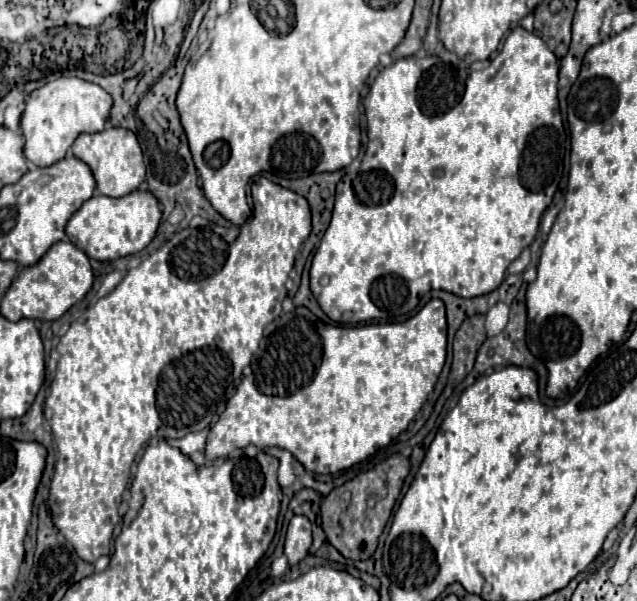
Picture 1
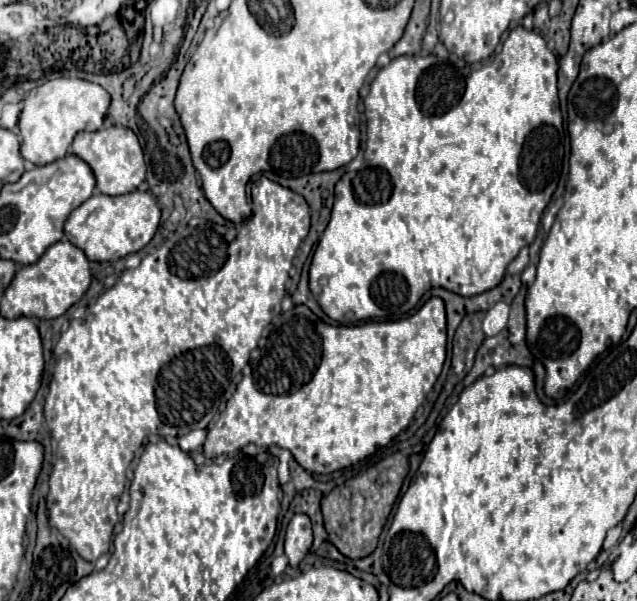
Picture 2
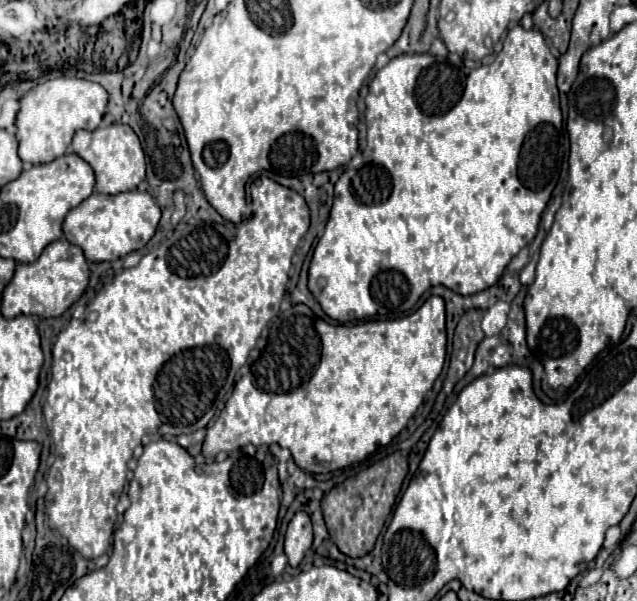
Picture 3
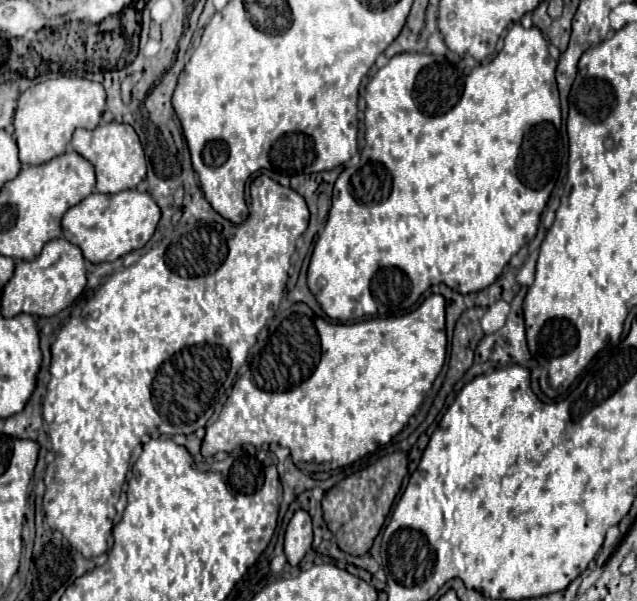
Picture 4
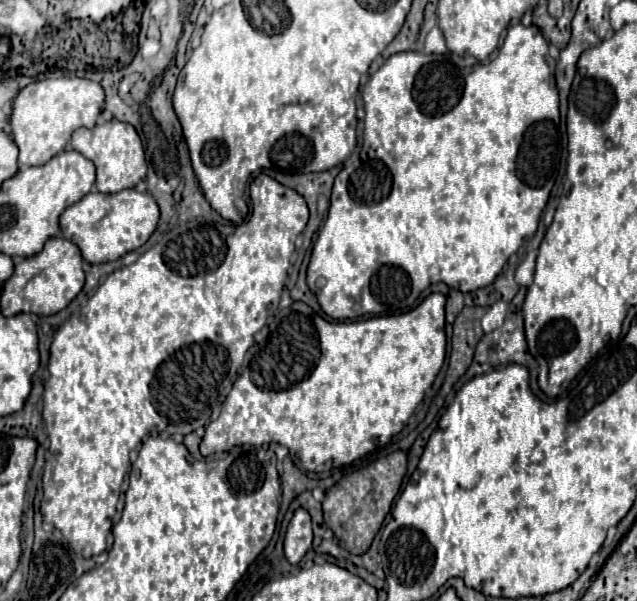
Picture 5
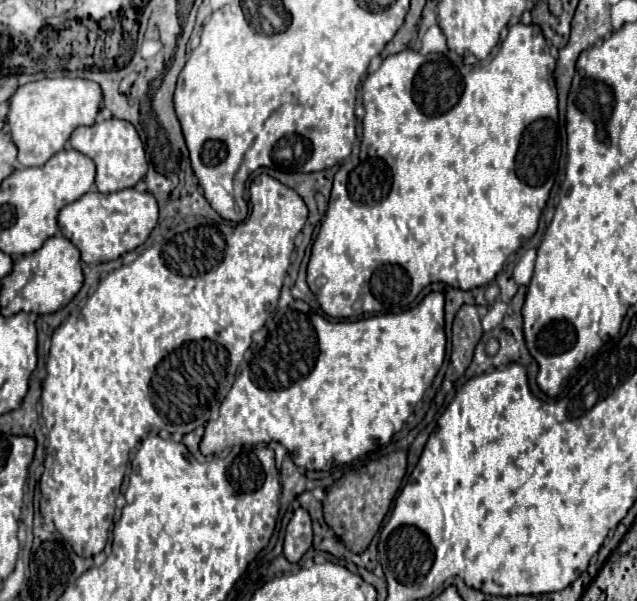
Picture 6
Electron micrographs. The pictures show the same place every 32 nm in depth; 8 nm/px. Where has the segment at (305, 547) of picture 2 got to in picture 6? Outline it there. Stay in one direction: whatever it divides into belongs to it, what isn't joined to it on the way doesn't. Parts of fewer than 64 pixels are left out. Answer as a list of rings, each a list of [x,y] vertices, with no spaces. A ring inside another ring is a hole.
[[[298,508],[288,522],[284,536],[284,556],[288,562],[296,564],[306,550],[312,546],[312,522],[310,514],[304,508]]]

